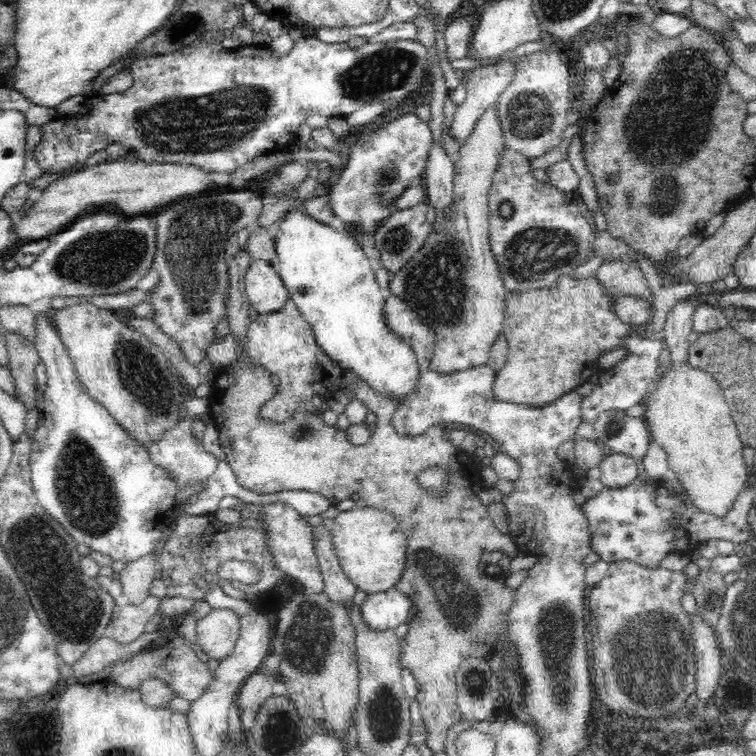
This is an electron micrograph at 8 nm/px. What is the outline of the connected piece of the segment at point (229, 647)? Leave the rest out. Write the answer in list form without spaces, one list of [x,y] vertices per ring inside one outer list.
[[[225,607],[212,608],[208,616],[196,623],[197,644],[210,659],[224,660],[234,650],[238,642],[239,616]]]

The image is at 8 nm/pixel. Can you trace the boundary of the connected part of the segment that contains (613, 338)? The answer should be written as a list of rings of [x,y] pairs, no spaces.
[[[566,273],[559,276],[557,281],[554,281],[547,287],[534,287],[533,289],[514,291],[509,294],[506,302],[505,319],[501,330],[503,338],[506,339],[509,344],[509,356],[504,368],[496,373],[493,386],[494,399],[512,401],[512,403],[526,403],[527,405],[534,405],[535,408],[542,407],[564,396],[566,393],[576,390],[580,384],[588,383],[588,380],[593,377],[594,374],[592,370],[596,370],[598,358],[600,358],[604,352],[610,352],[612,348],[628,343],[628,338],[630,338],[633,333],[631,325],[624,323],[624,321],[614,313],[613,305],[614,298],[610,296],[610,292],[606,291],[606,287],[602,287],[602,283],[596,279],[596,275],[576,279],[572,277],[571,273]]]

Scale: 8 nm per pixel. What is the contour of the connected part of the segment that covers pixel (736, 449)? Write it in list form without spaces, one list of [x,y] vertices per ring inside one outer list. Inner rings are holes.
[[[670,364],[662,380],[650,390],[643,417],[644,422],[648,422],[652,439],[666,452],[669,470],[681,480],[681,485],[691,497],[690,503],[700,511],[718,516],[729,511],[730,504],[738,498],[749,480],[747,464],[742,455],[743,443],[738,439],[738,428],[730,416],[724,392],[720,382],[710,372],[691,364]]]

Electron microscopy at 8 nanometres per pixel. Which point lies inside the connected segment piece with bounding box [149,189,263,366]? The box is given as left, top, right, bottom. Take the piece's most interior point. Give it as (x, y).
(191, 233)

